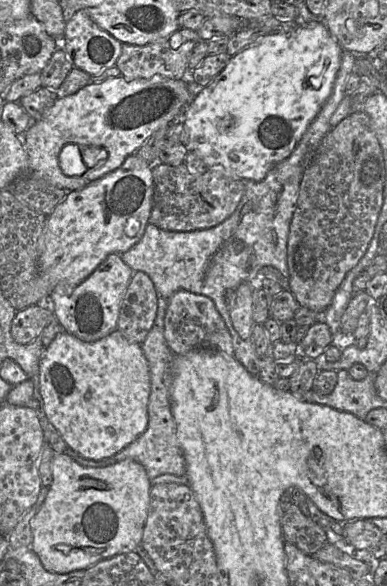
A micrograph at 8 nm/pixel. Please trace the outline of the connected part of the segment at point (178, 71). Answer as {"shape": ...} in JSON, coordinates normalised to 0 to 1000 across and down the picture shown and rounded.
{"shape":[[[463,48],[439,61],[377,77],[315,73],[313,90],[297,113],[307,118],[313,130],[328,137],[390,135],[395,131],[426,131],[447,137],[478,135],[486,130],[488,94],[517,70],[509,53]]]}

